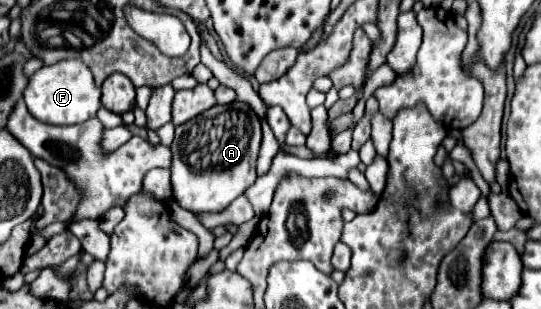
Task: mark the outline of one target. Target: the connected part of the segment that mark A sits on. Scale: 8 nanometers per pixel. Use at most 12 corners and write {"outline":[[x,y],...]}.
{"outline":[[243,102],[175,128],[171,186],[223,212],[255,180],[261,120]]}

